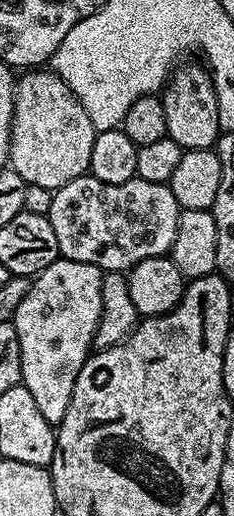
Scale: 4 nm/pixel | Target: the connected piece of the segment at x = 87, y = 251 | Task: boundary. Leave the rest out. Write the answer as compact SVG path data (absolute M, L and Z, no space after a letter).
M89 172L54 191L47 215L54 227L60 257L82 260L82 264L94 264L102 272L127 272L134 264L138 264L138 260L146 260L150 256L165 256L171 251L174 232L178 232L180 212L178 200L174 200L174 192L166 184L150 184L150 180L138 177L126 180L126 184L106 184Z

